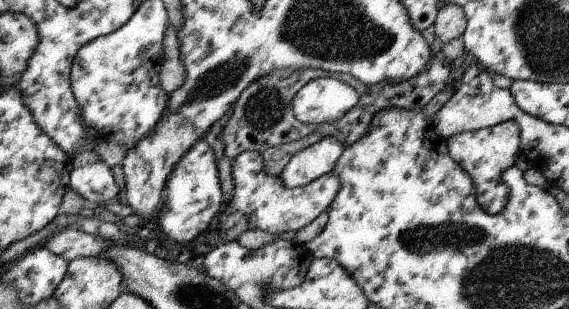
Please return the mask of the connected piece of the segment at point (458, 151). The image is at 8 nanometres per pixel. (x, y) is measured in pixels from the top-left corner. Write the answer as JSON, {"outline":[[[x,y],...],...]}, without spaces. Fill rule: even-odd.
{"outline":[[[509,120],[490,128],[461,132],[448,138],[447,143],[450,156],[472,175],[479,205],[490,214],[503,211],[510,198],[510,189],[503,181],[502,173],[511,166],[515,166],[515,161],[520,157],[522,151],[518,123]]]}

